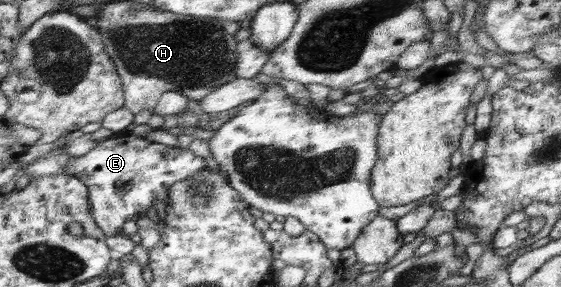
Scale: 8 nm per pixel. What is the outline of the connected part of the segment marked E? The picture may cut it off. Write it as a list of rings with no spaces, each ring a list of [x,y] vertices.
[[[127,130],[114,133],[109,138],[99,140],[94,148],[83,156],[73,157],[63,153],[63,148],[76,138],[83,136],[83,132],[71,131],[66,141],[54,147],[54,150],[37,158],[25,168],[30,179],[45,175],[71,175],[82,179],[89,191],[89,207],[93,221],[107,233],[115,236],[121,232],[121,226],[127,220],[139,220],[149,212],[155,200],[167,204],[169,190],[173,184],[189,180],[191,176],[207,170],[205,159],[195,156],[189,149],[179,149],[151,142],[135,136]]]

